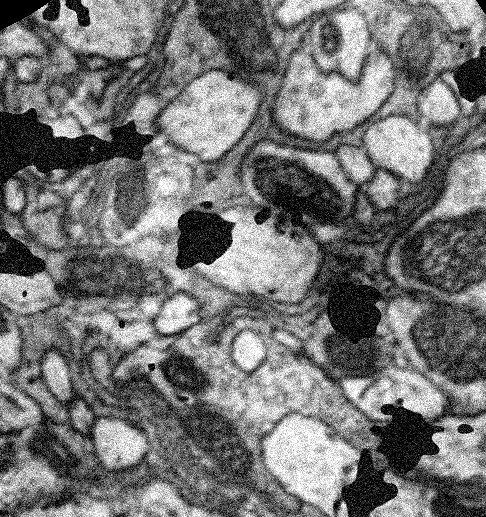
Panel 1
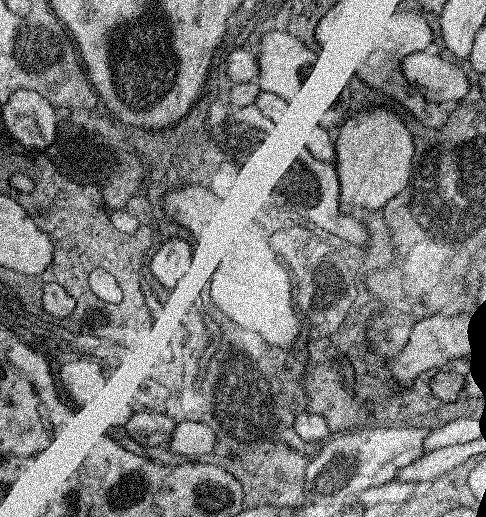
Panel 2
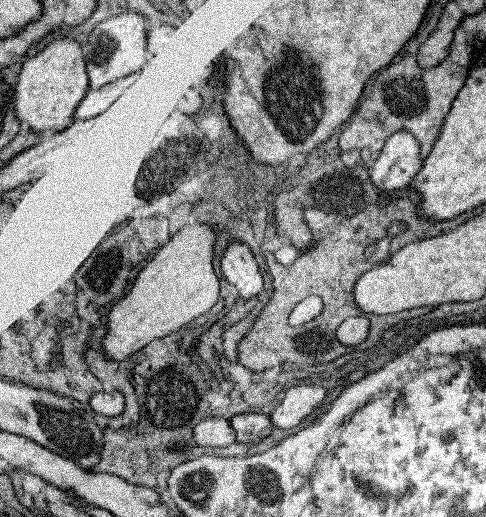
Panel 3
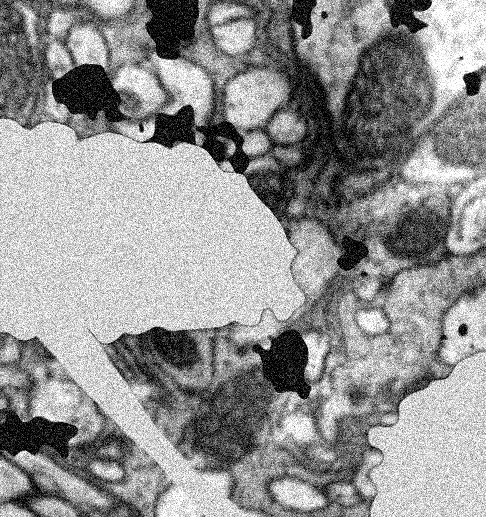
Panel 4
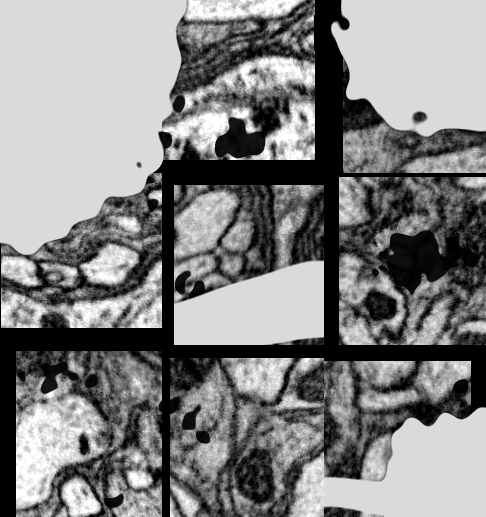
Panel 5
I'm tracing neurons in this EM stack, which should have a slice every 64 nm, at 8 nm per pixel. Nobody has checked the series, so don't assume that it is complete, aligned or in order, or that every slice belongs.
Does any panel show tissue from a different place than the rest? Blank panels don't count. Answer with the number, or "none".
none

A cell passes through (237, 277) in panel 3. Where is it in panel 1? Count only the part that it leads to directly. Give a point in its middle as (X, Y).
(179, 311)

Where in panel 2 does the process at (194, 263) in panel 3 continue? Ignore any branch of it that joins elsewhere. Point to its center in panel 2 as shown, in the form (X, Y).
(246, 283)

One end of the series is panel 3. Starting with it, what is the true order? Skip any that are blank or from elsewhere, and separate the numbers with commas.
3, 2, 5, 4, 1

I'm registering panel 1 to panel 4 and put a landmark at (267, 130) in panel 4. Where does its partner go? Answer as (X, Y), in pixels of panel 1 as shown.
(370, 170)

